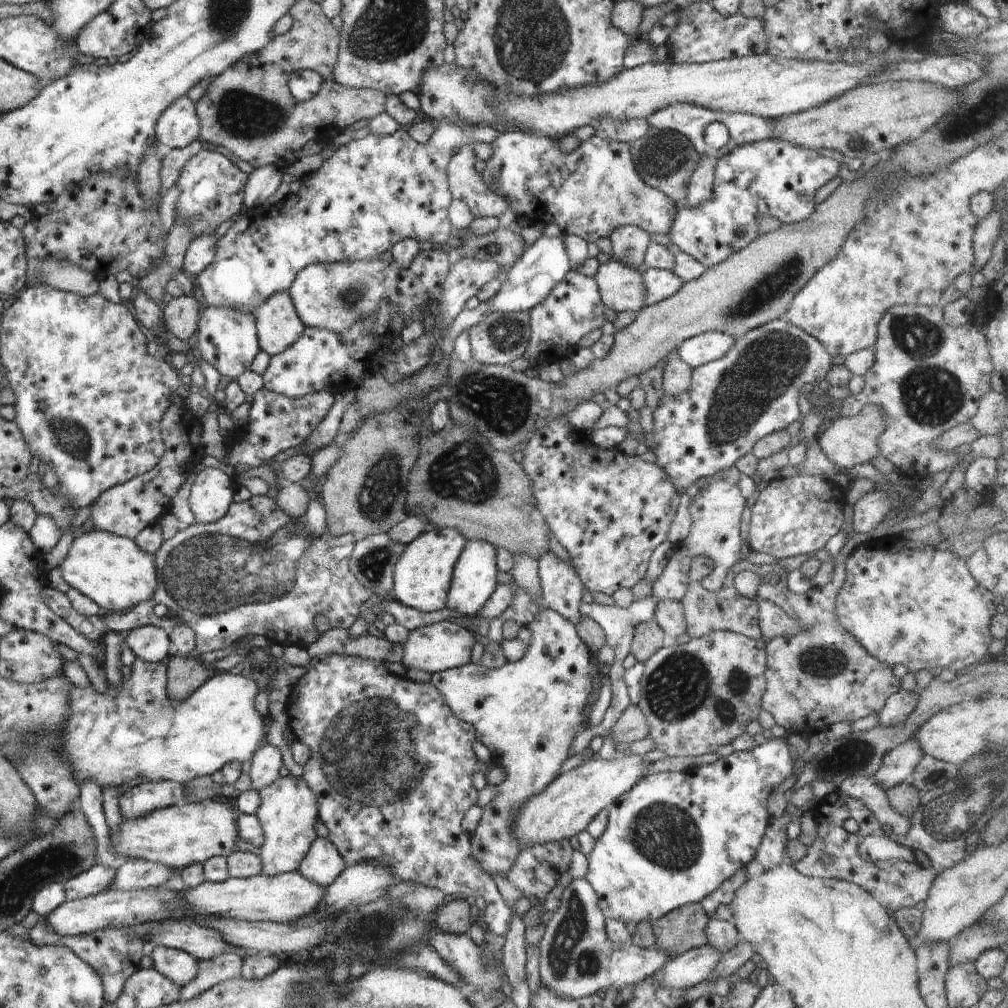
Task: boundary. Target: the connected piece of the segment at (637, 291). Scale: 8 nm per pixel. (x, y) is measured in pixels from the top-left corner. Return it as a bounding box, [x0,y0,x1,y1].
[595,261,644,312]

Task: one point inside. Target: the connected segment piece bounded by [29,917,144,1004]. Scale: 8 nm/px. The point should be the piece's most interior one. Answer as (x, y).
(112, 952)

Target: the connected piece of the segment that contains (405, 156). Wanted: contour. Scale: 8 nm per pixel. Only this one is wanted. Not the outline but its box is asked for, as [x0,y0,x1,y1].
[195,123,501,312]

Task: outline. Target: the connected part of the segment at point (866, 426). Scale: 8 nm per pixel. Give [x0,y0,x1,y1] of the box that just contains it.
[817,404,886,470]

